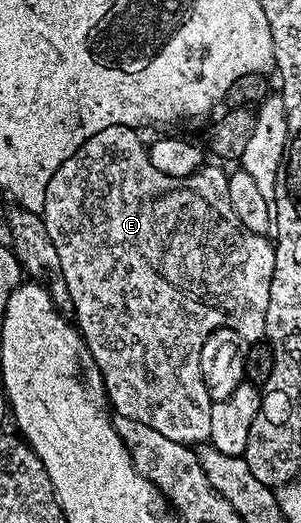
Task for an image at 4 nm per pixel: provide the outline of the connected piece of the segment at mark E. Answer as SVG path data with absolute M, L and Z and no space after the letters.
M132 126L103 128L103 132L95 132L95 136L91 136L91 140L84 142L70 158L63 160L63 164L59 164L59 168L51 176L51 184L47 184L43 211L44 222L47 235L51 238L55 251L59 254L63 278L67 282L70 299L73 302L72 313L75 315L75 325L85 338L85 343L95 364L99 364L99 372L105 381L105 391L109 393L110 407L122 418L130 418L139 424L147 424L147 428L155 428L163 436L167 436L167 440L186 444L198 444L197 442L205 444L209 442L211 408L214 402L207 396L207 388L203 384L203 372L201 371L203 346L199 346L199 340L203 339L201 332L197 332L197 328L193 326L193 298L203 296L205 302L219 306L219 308L227 308L233 304L233 316L231 316L231 308L227 308L227 312L225 312L227 326L235 332L239 332L239 336L243 336L246 343L262 341L265 338L271 280L275 272L275 246L266 235L251 232L251 228L247 228L243 224L243 220L239 220L239 216L235 216L235 208L227 196L229 174L226 171L223 172L212 164L206 164L185 178L167 176L163 172L159 172L159 168L155 168L155 164L151 164L146 143L144 141L141 143L141 138L137 134L140 133Z

